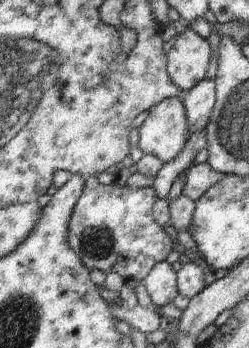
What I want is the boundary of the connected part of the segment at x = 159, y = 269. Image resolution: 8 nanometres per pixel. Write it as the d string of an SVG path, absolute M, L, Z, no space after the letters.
M166 261L158 263L142 281L154 305L163 307L178 296L176 271Z

